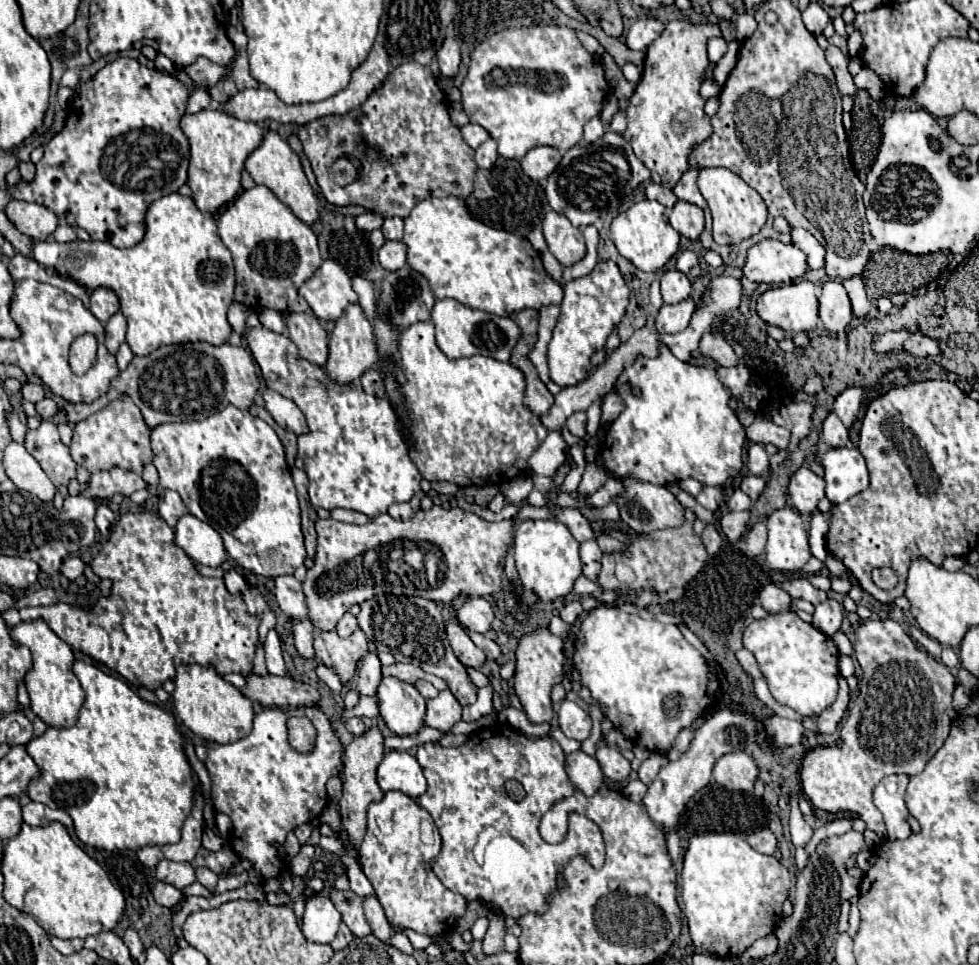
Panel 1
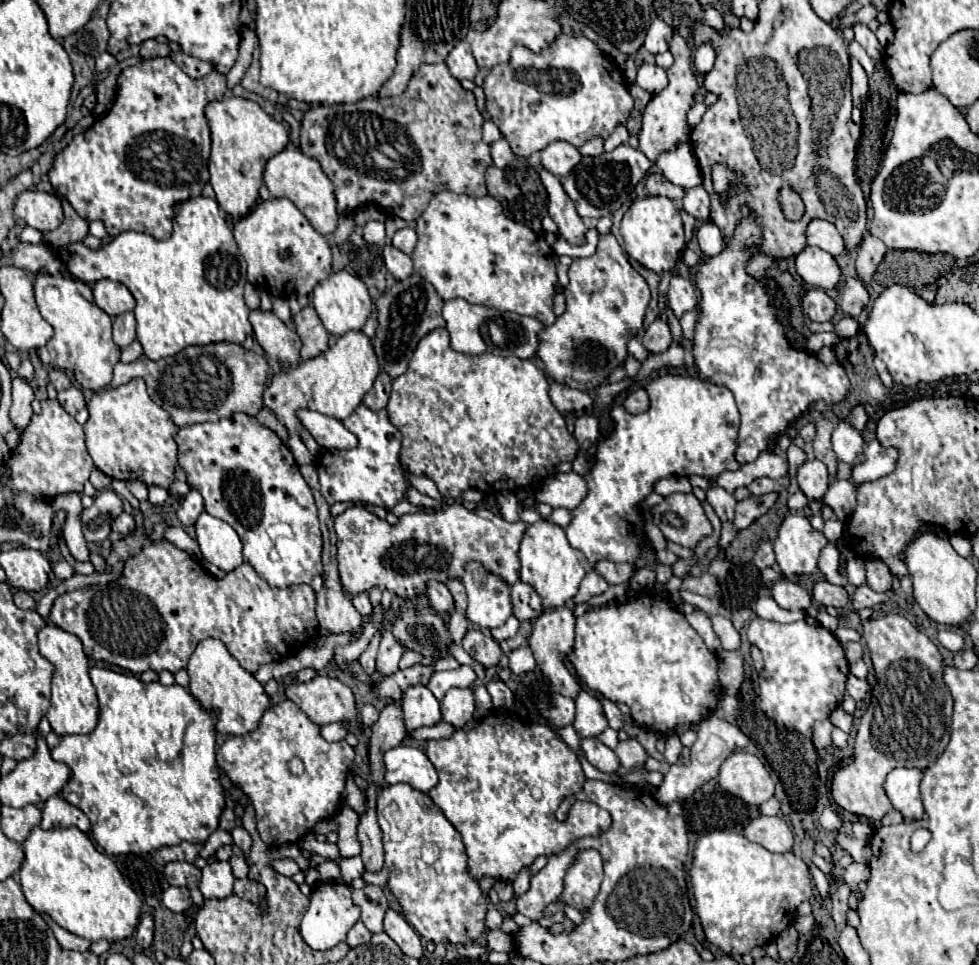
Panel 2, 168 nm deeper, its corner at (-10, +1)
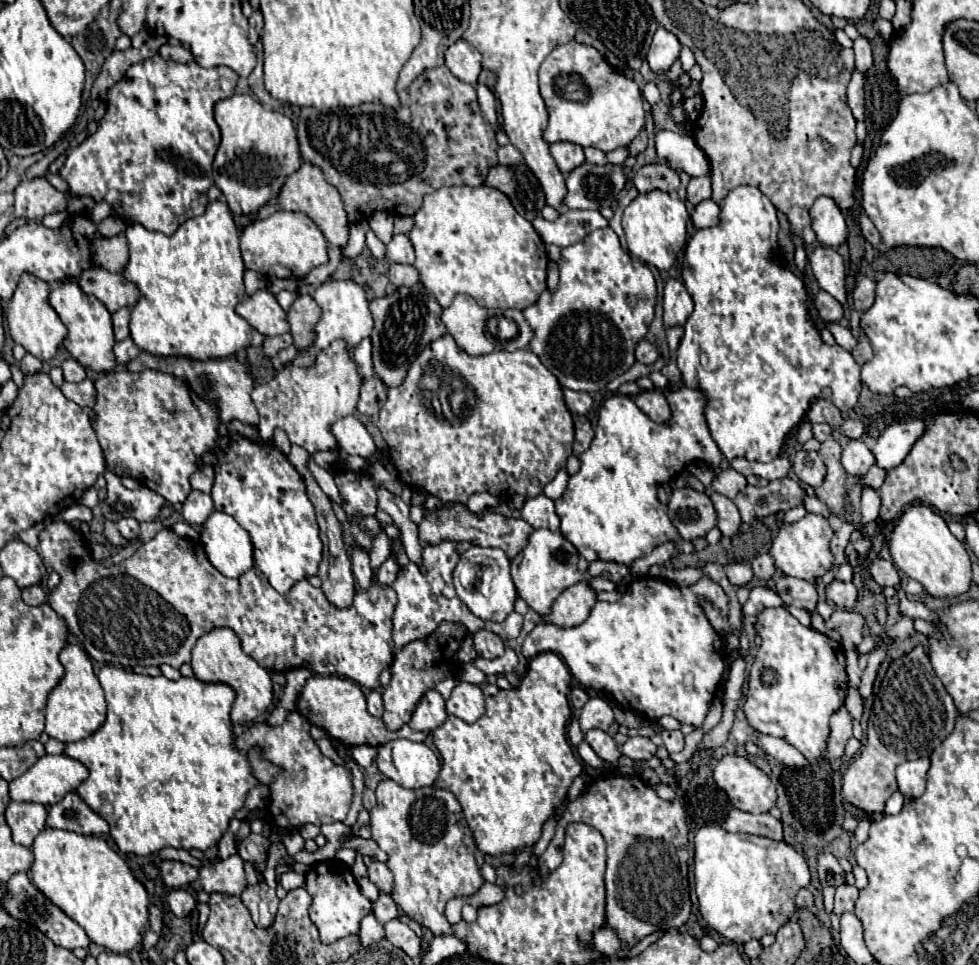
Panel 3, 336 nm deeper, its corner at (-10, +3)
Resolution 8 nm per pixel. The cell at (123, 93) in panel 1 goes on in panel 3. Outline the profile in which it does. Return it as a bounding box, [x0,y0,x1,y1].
[60,54,238,236]

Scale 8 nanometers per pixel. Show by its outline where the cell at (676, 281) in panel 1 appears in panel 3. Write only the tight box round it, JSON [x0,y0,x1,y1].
[664,278,692,326]

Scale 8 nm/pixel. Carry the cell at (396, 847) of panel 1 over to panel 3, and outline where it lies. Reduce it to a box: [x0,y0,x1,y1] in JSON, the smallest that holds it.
[370,780,484,936]

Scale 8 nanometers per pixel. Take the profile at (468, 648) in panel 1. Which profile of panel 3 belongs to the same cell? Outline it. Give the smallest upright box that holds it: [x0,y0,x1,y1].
[472,630,504,660]

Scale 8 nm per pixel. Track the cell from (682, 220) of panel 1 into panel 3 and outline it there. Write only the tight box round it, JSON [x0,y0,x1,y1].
[688,176,712,204]

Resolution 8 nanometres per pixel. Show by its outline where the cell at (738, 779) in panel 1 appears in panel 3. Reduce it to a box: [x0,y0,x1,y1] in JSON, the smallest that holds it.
[714,756,776,814]

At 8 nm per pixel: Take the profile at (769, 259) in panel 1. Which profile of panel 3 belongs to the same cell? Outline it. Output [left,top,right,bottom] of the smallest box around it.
[810,246,846,302]

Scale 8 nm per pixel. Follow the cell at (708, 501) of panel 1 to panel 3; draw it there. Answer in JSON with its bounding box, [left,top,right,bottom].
[710,494,740,536]

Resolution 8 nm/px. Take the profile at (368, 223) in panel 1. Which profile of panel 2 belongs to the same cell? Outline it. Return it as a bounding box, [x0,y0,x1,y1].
[364,222,386,246]

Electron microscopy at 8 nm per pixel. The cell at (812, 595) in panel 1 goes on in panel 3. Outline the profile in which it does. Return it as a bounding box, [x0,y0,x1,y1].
[824,580,858,610]

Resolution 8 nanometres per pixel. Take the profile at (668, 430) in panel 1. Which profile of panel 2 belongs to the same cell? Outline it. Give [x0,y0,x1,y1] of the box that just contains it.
[564,374,740,564]

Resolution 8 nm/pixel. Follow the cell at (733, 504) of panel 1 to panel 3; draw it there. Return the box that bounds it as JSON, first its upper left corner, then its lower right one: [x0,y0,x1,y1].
[706,470,746,498]

